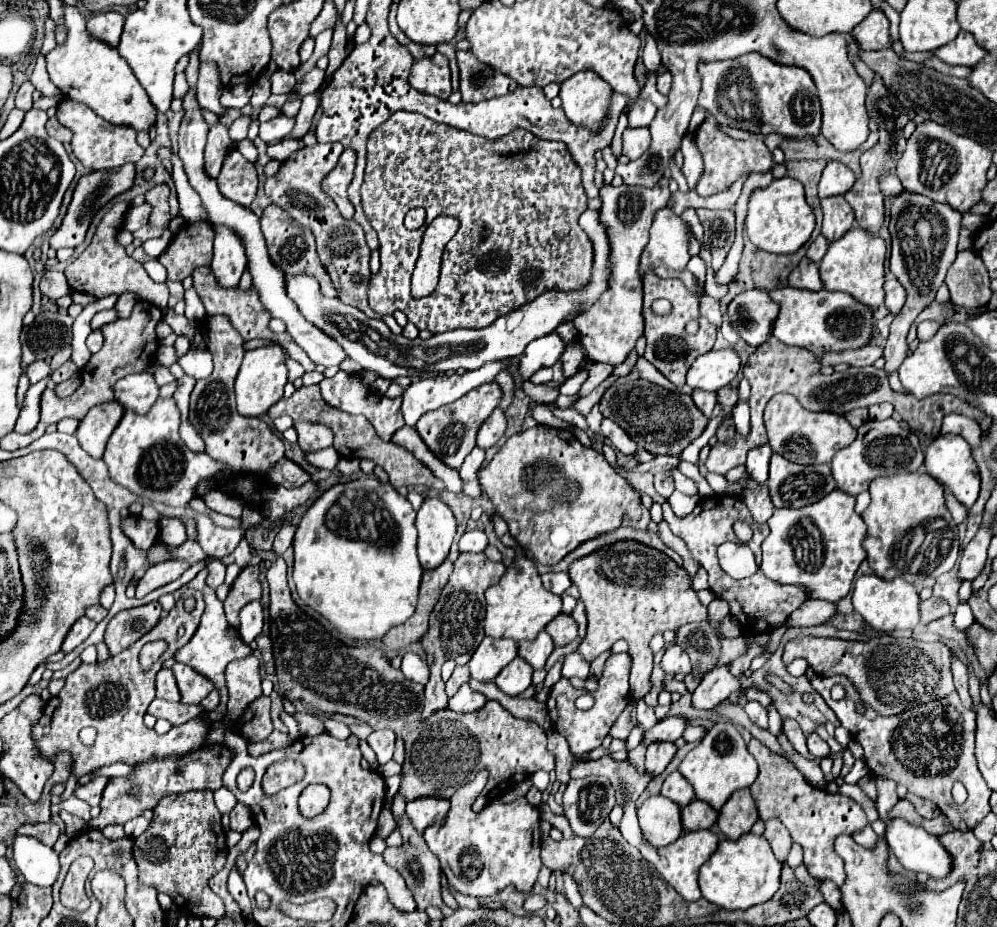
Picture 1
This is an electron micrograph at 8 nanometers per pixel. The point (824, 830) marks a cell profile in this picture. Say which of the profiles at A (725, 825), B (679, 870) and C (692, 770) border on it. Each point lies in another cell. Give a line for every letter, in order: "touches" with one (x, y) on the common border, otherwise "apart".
A: touches (754, 802)
B: apart
C: touches (756, 764)

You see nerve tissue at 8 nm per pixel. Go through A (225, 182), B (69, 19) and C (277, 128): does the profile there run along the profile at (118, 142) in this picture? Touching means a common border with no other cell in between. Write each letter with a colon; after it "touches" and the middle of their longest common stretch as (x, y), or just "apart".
A: apart
B: touches (100, 115)
C: apart

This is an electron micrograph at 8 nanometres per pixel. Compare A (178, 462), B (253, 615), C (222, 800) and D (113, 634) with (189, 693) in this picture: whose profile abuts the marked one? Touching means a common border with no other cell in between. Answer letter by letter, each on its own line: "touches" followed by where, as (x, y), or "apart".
A: apart
B: apart
C: apart
D: apart

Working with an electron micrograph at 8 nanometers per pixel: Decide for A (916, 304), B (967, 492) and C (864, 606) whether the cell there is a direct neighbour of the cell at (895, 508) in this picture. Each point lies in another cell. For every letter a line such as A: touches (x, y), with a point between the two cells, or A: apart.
A: apart
B: touches (934, 477)
C: touches (893, 578)

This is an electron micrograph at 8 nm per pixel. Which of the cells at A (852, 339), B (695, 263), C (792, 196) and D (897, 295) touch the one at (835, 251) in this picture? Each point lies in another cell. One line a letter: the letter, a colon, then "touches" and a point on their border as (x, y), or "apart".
A: touches (850, 295)
B: apart
C: apart
D: touches (884, 291)

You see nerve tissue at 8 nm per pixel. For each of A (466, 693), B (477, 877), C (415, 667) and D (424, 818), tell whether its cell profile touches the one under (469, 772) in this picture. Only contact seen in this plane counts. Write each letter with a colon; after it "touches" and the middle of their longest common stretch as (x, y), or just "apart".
A: touches (467, 712)
B: touches (479, 794)
C: touches (410, 679)
D: touches (428, 796)

